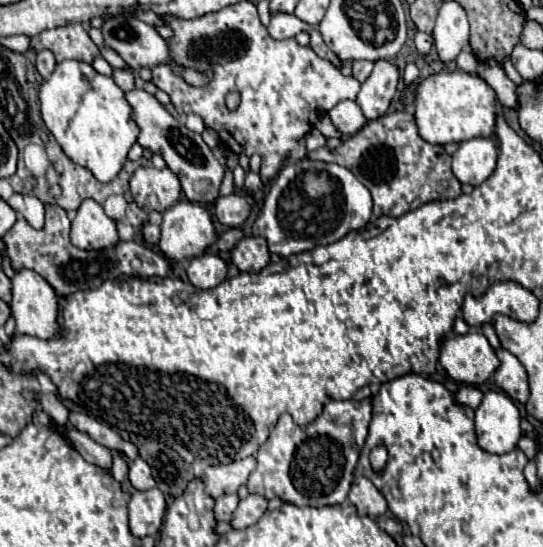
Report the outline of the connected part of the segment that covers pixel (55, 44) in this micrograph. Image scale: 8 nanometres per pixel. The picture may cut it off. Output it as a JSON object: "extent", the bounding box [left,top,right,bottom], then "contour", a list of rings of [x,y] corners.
{"extent":[30,23,100,65],"contour":[[[72,23],[72,25],[64,25],[58,29],[50,29],[50,31],[42,31],[40,35],[30,39],[30,47],[32,51],[52,51],[56,57],[56,63],[62,63],[66,59],[74,59],[74,61],[82,61],[92,65],[92,61],[100,55],[98,45],[92,43],[90,39],[90,23]]]}

